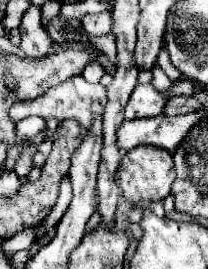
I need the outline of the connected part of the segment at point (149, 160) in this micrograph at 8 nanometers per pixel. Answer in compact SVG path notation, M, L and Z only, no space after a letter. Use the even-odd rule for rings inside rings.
M154 145L134 147L122 157L122 161L120 161L118 169L116 169L116 177L118 177L120 191L122 191L122 195L124 195L124 199L128 203L138 203L140 199L162 201L166 195L170 195L170 187L172 187L172 183L176 179L172 153L162 151L160 147L154 147Z

